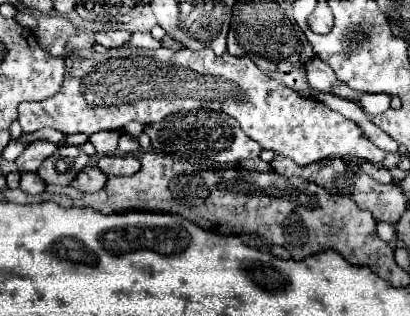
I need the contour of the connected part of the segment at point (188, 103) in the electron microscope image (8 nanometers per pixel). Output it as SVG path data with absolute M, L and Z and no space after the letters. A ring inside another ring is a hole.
M119 47L107 49L105 53L81 49L65 57L65 67L65 85L57 95L45 101L19 105L19 123L25 133L53 127L65 135L93 135L105 129L123 129L129 121L147 125L161 121L169 113L203 107L231 115L263 149L281 153L297 165L309 165L327 157L359 157L383 163L387 155L365 139L357 123L345 119L325 103L309 101L297 91L281 85L257 69L249 57L233 57L229 53L217 57L211 49L149 51ZM147 85L151 85L151 97Z

